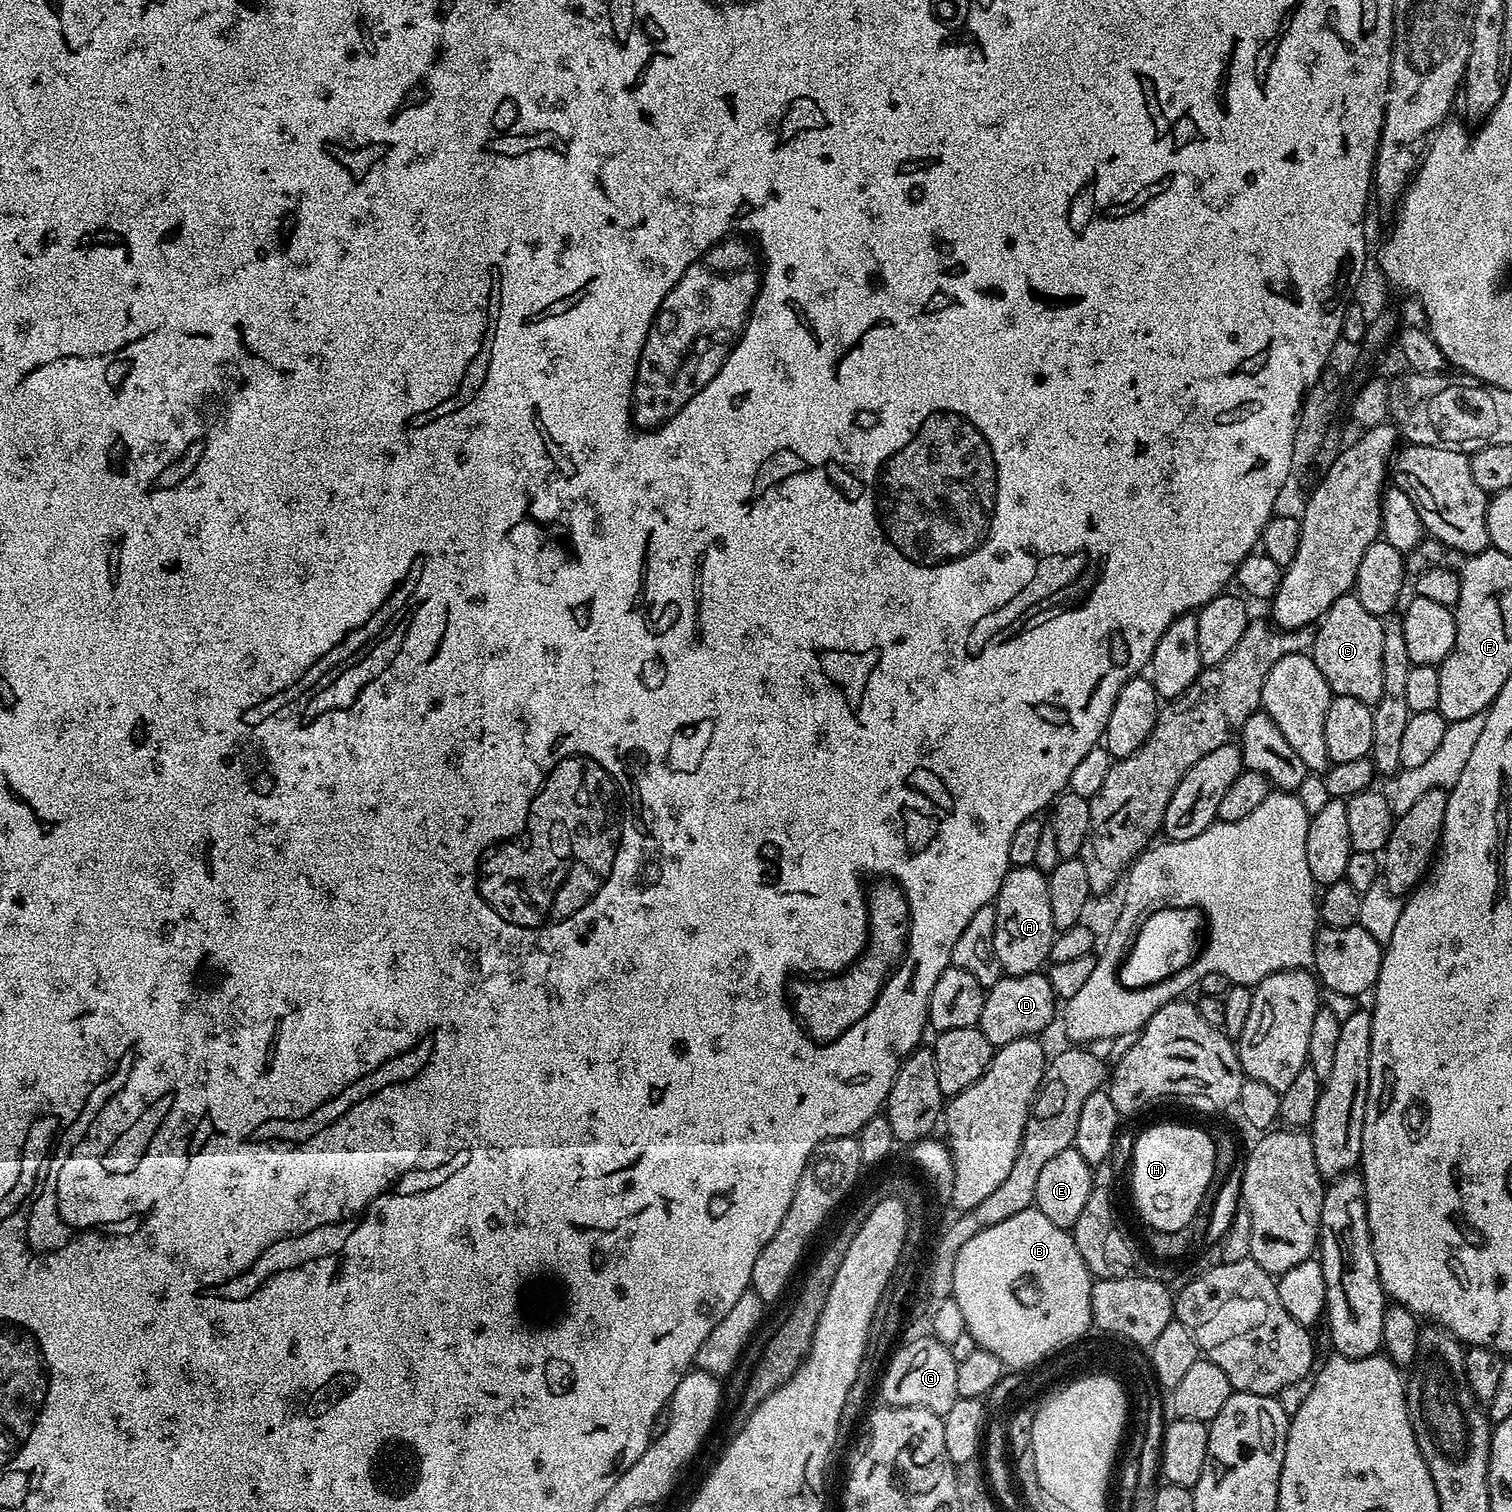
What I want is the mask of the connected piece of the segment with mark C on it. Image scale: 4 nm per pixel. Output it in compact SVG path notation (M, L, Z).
M1355 594L1338 598L1338 602L1332 604L1315 629L1310 655L1335 695L1358 698L1369 706L1382 698L1383 633L1381 617L1370 614Z

